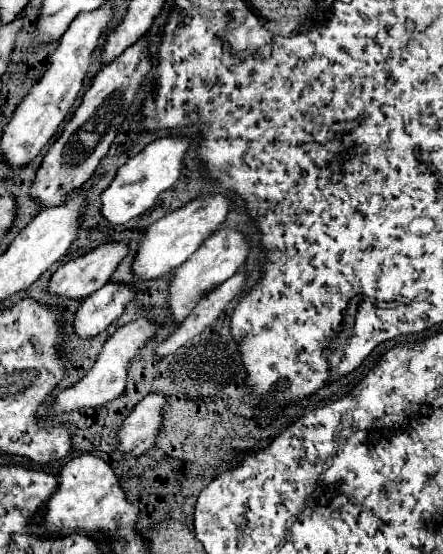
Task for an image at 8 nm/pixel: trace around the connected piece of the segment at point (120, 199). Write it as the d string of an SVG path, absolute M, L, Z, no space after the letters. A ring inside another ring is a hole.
M185 137L157 139L151 145L147 145L141 153L137 153L133 159L129 159L123 167L119 167L111 185L101 193L101 215L111 225L123 225L143 215L157 201L157 195L169 189L179 179L183 155L189 149L189 143L191 139Z

